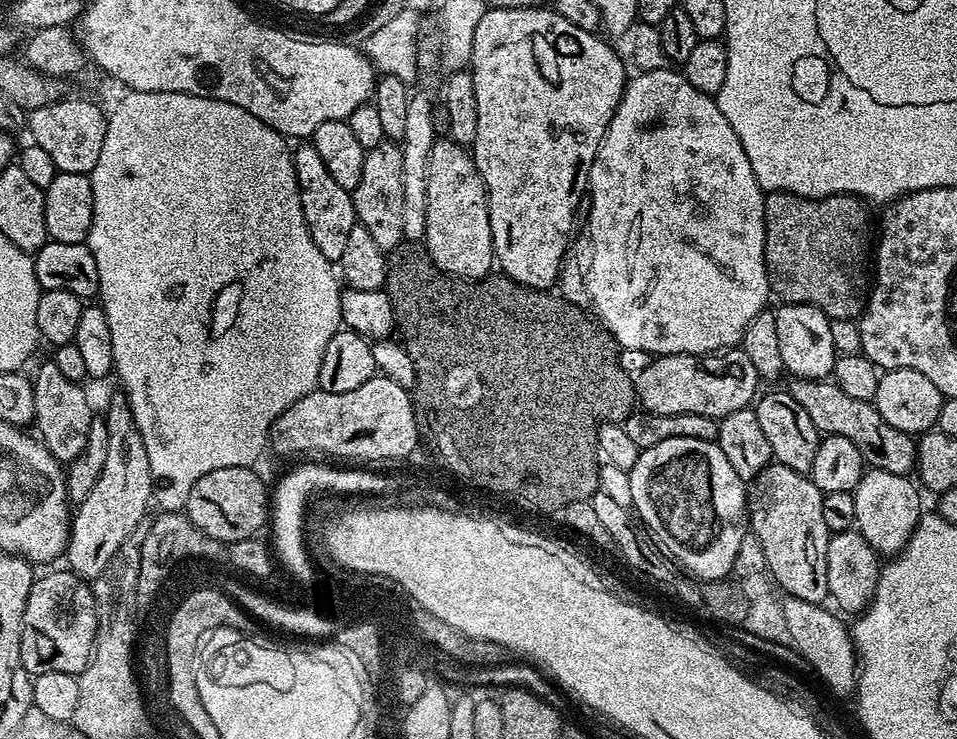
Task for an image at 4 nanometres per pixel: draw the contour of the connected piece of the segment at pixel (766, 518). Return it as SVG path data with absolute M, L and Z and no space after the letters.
M773 462L762 469L756 479L751 481L747 494L750 532L758 538L760 549L764 552L764 563L771 579L780 588L784 587L783 591L787 595L800 598L805 602L823 605L829 599L826 582L826 550L830 535L826 526L826 518L822 518L824 493L818 490L811 475L798 470L790 470L790 466L782 466Z

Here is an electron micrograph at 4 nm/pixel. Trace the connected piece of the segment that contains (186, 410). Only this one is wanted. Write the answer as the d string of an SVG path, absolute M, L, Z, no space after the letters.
M131 90L123 93L125 96L116 104L113 112L107 113L108 125L106 126L106 139L102 141L102 154L98 154L98 166L90 173L92 178L92 189L94 190L94 218L90 226L90 234L87 238L88 249L94 254L94 262L98 262L98 282L100 291L98 293L99 307L106 314L106 322L110 322L110 342L112 343L112 367L114 376L120 379L123 395L128 401L130 410L134 414L134 422L142 434L142 442L146 444L146 458L150 458L150 470L154 481L154 504L160 512L179 512L184 507L186 498L190 498L190 486L202 478L202 474L210 474L210 470L222 470L222 466L242 466L247 468L255 465L256 459L263 454L264 448L269 447L272 423L280 417L294 402L298 402L306 394L317 391L320 383L320 367L322 366L322 354L326 350L326 342L334 338L334 334L341 331L342 321L340 318L340 293L342 291L341 281L338 279L337 269L333 261L322 255L322 250L314 246L314 238L310 238L310 230L304 221L302 214L302 202L300 201L300 187L296 181L296 171L292 161L293 149L288 148L289 141L280 133L274 131L266 122L254 118L242 106L234 106L230 102L202 98L182 94L181 92L134 92Z

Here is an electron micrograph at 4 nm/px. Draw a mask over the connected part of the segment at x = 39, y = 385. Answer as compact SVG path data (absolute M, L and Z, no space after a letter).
M55 359L48 361L31 377L34 390L34 428L41 444L50 450L50 454L61 462L71 462L82 454L87 444L87 432L90 430L94 411L88 405L88 396L81 385L70 382L59 372Z

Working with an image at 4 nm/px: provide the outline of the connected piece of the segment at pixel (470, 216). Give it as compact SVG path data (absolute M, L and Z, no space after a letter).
M436 138L429 156L429 184L426 190L425 234L423 247L441 272L465 282L483 280L494 268L492 235L490 234L490 214L488 213L488 191L484 188L484 179L471 151L465 145L455 144L450 138Z

